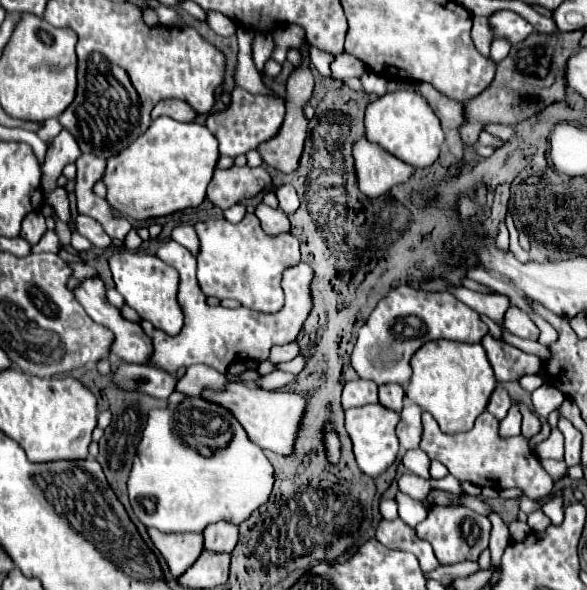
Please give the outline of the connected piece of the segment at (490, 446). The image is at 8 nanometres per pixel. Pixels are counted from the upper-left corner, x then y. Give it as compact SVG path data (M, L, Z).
M483 411L471 431L457 435L443 433L429 413L423 413L421 421L423 437L419 447L431 459L441 461L459 481L469 481L479 487L493 487L499 491L509 487L521 487L529 499L539 499L551 491L553 479L541 469L535 453L529 449L527 441L523 441L523 435L499 437L499 419L495 419L491 413Z

